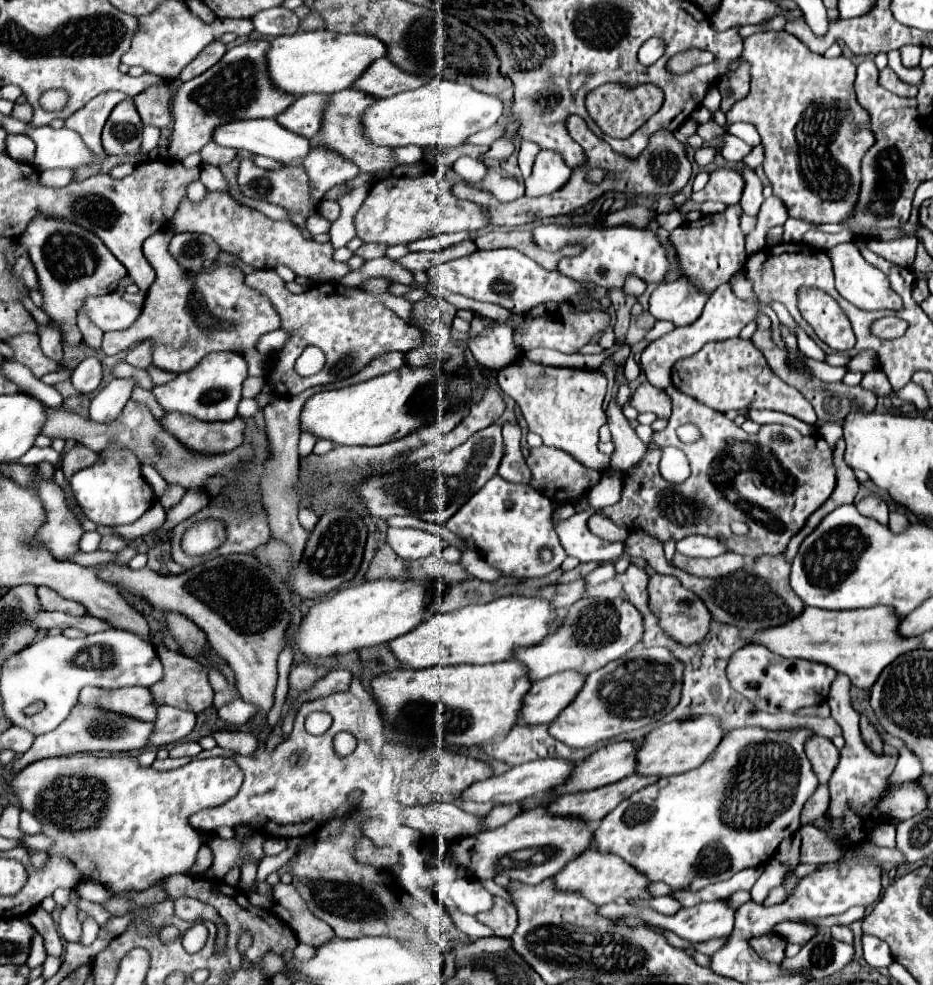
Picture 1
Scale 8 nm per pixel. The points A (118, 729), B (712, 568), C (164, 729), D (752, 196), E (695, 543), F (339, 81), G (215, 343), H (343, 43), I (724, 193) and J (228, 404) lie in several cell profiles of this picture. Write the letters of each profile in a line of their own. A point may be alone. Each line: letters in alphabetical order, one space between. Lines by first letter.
A
B
C
D
E
F H
G
I
J

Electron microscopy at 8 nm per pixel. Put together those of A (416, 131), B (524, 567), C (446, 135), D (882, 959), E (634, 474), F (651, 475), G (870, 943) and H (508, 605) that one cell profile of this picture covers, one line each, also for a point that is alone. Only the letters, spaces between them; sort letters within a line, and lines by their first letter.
A C
B
D G
E F
H

